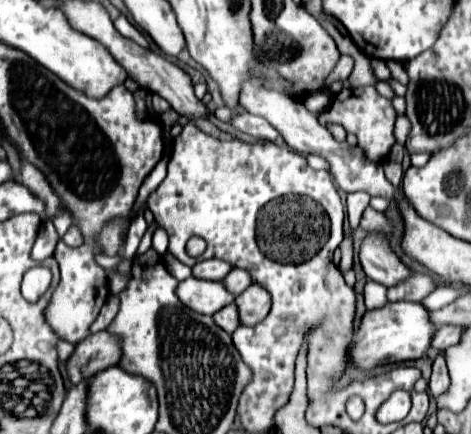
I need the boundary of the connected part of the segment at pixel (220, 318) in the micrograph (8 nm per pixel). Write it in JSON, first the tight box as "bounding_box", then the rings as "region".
{"bounding_box":[212,303,240,333],"region":[[[230,303],[230,305],[226,305],[224,309],[216,311],[216,313],[212,315],[212,319],[214,319],[214,323],[216,323],[218,327],[222,327],[226,333],[234,333],[234,329],[240,325],[240,321],[238,321],[238,311],[236,311],[236,305],[234,305],[234,303]]]}

